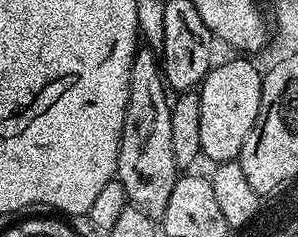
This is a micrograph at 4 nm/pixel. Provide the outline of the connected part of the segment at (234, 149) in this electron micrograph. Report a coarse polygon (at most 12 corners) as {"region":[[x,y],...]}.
{"region":[[233,58],[199,88],[199,145],[213,165],[240,156],[262,72]]}

